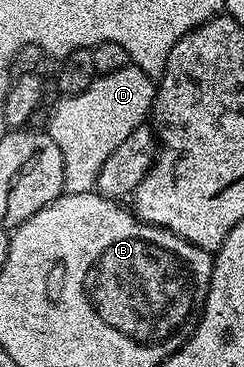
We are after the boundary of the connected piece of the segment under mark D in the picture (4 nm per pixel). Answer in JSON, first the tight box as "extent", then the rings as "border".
{"extent":[45,64,156,194],"border":[[[134,64],[121,68],[121,72],[100,74],[85,88],[85,92],[60,97],[51,123],[45,126],[53,144],[61,148],[65,164],[63,188],[69,194],[90,194],[101,172],[101,164],[137,127],[148,121],[151,103],[155,101],[156,83],[152,75],[141,72]]]}

